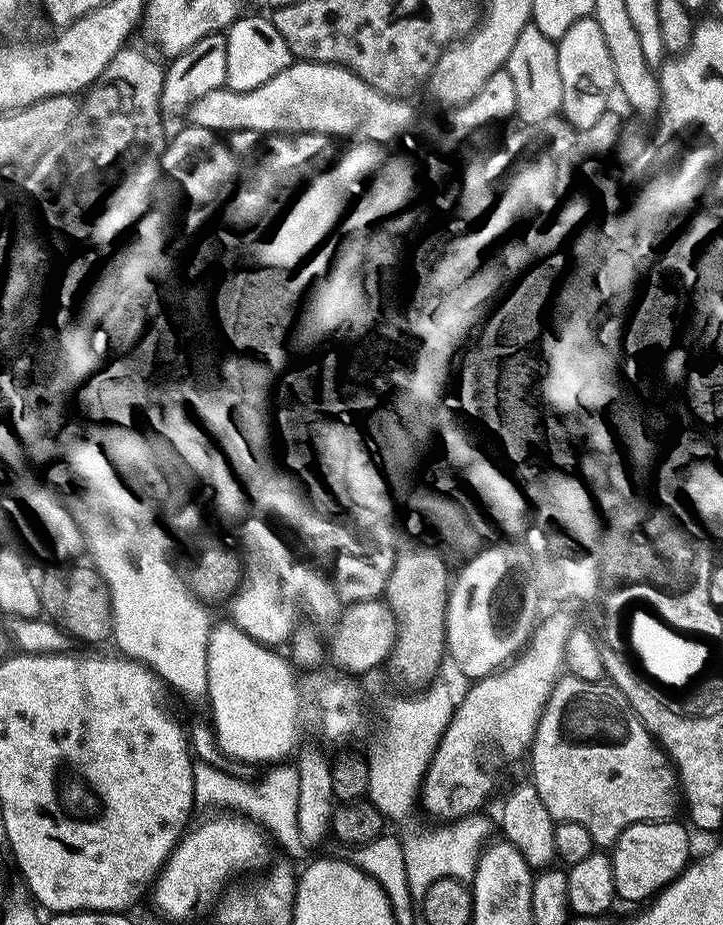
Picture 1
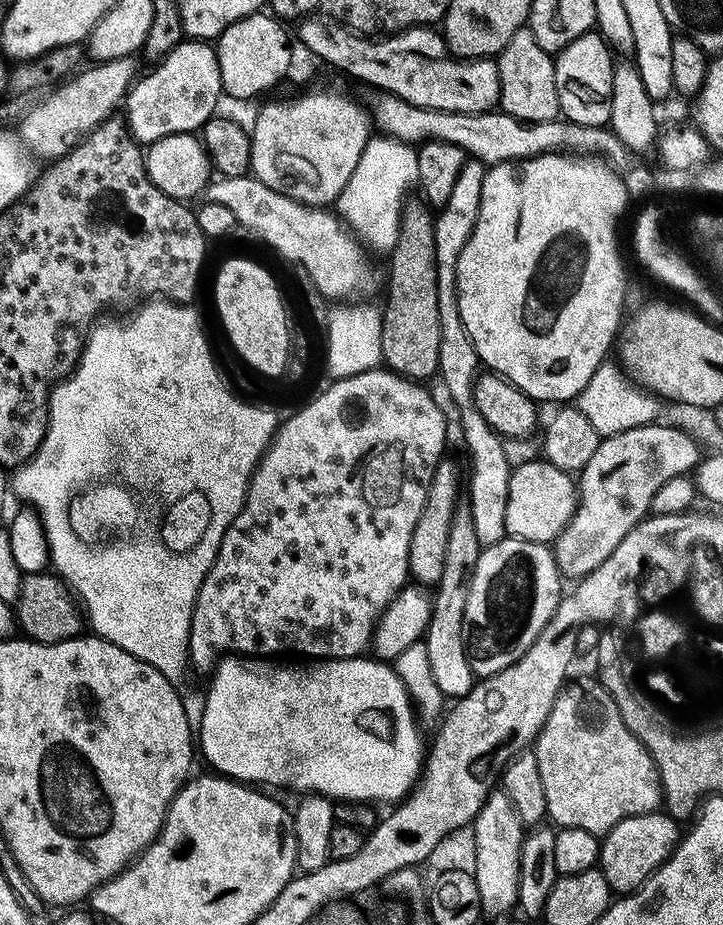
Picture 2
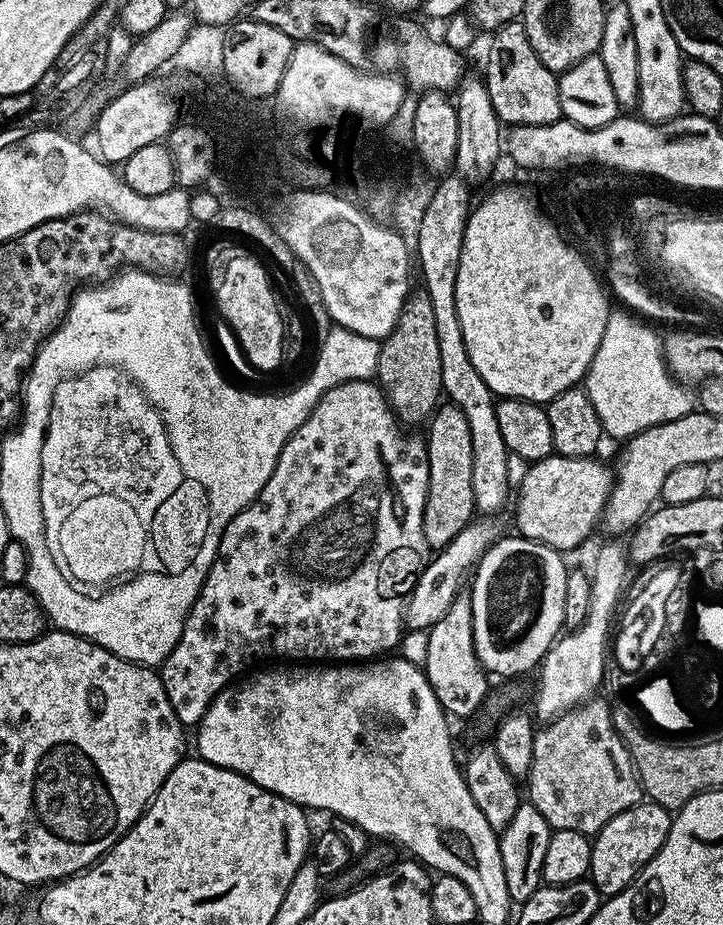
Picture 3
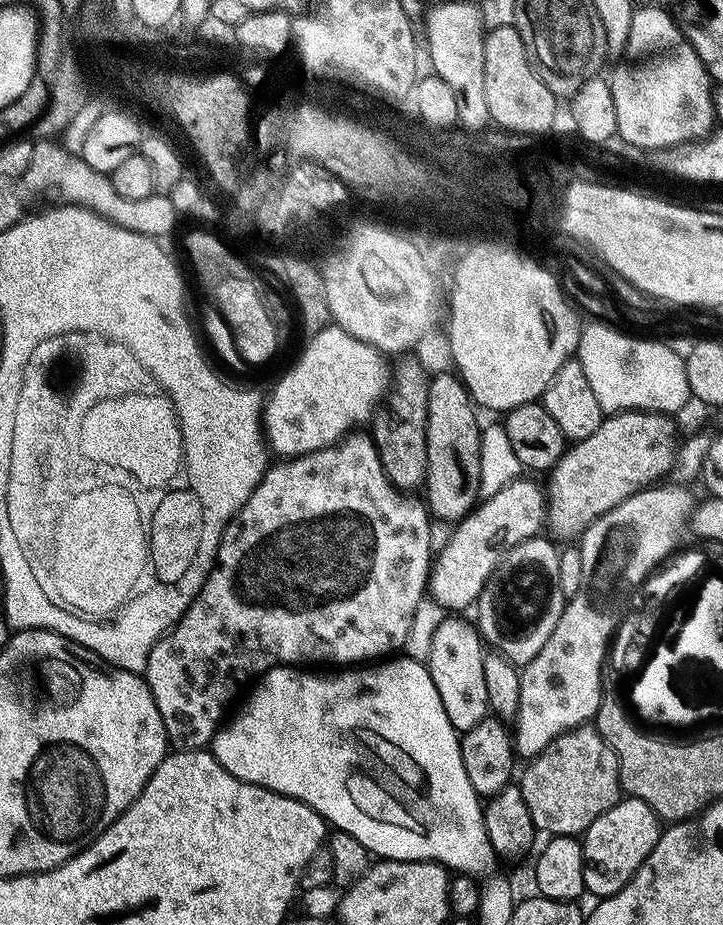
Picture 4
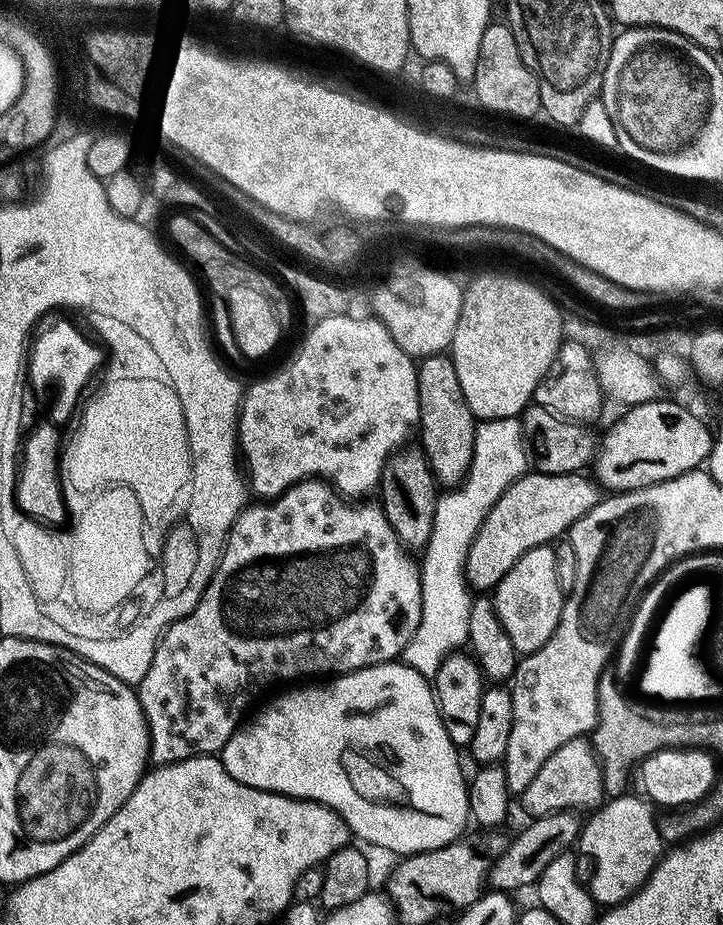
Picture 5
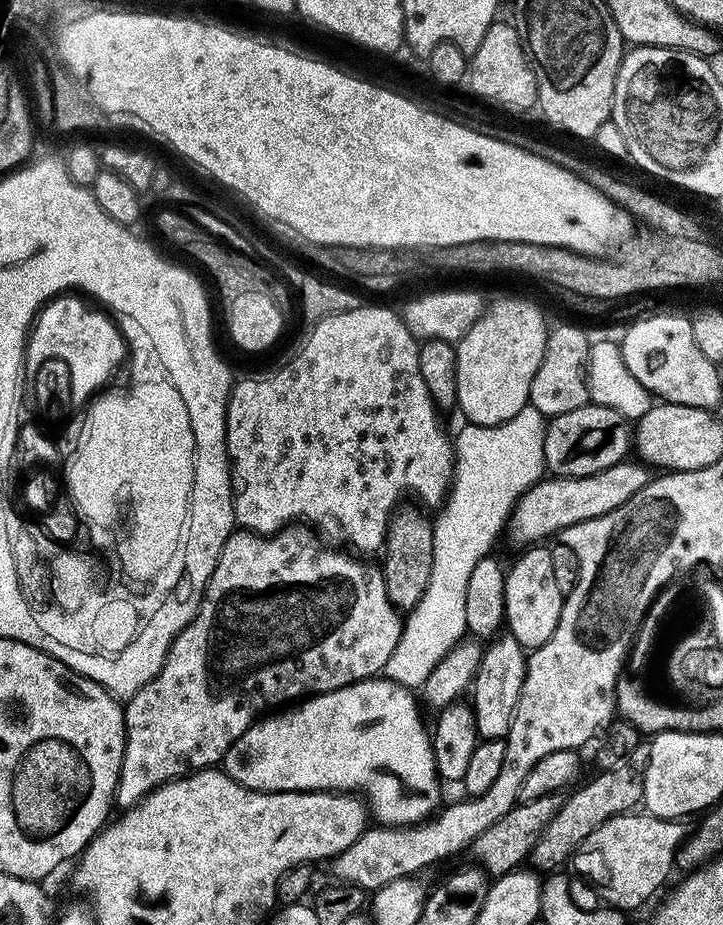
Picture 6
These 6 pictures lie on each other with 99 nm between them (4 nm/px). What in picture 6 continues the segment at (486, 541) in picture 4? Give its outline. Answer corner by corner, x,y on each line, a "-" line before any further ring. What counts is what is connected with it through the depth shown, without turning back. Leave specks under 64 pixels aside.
626,458
622,463
598,474
540,479
515,504
510,517
510,532
512,530
513,538
521,540
524,546
544,542
547,536
555,537
563,528
586,522
590,518
602,518
602,514
618,510
618,506
630,502
630,498
634,498
634,494
638,494
638,490
642,490
649,479
649,465
632,458

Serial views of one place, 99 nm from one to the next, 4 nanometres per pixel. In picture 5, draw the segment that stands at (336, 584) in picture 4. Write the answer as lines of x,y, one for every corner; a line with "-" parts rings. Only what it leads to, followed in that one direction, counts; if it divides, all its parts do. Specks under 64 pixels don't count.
320,478
300,480
271,502
256,503
260,504
249,503
241,512
240,517
232,524
228,539
224,542
224,553
221,554
218,566
213,570
213,576
204,588
201,600
197,602
188,616
174,621
164,629
158,646
154,650
154,662
150,662
150,670
146,670
146,678
142,678
138,686
140,705
148,723
148,737
150,738
148,755
153,765
173,764
191,756
218,754
226,746
226,742
230,742
230,738
245,719
244,711
251,706
256,692
270,687
275,680
296,682
299,681
296,680
299,676
324,678
329,674
356,672
360,668
369,668
375,664
387,664
395,661
403,653
404,647
418,630
419,620
422,618
420,569
417,561
412,561
408,557
411,555
394,534
384,509
379,503
349,502
337,495

